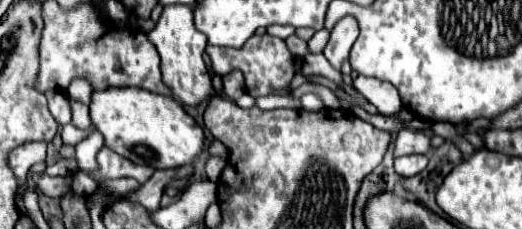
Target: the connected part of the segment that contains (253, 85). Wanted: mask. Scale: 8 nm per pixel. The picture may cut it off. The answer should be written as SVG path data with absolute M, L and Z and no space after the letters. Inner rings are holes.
M268 33L264 35L252 35L246 45L242 45L240 49L220 49L220 47L206 47L210 59L212 59L212 67L216 73L230 73L234 69L240 69L244 73L246 79L246 89L252 97L260 97L260 95L274 95L282 89L288 87L295 75L294 65L296 65L296 57L288 51L286 43L278 37L272 37Z

